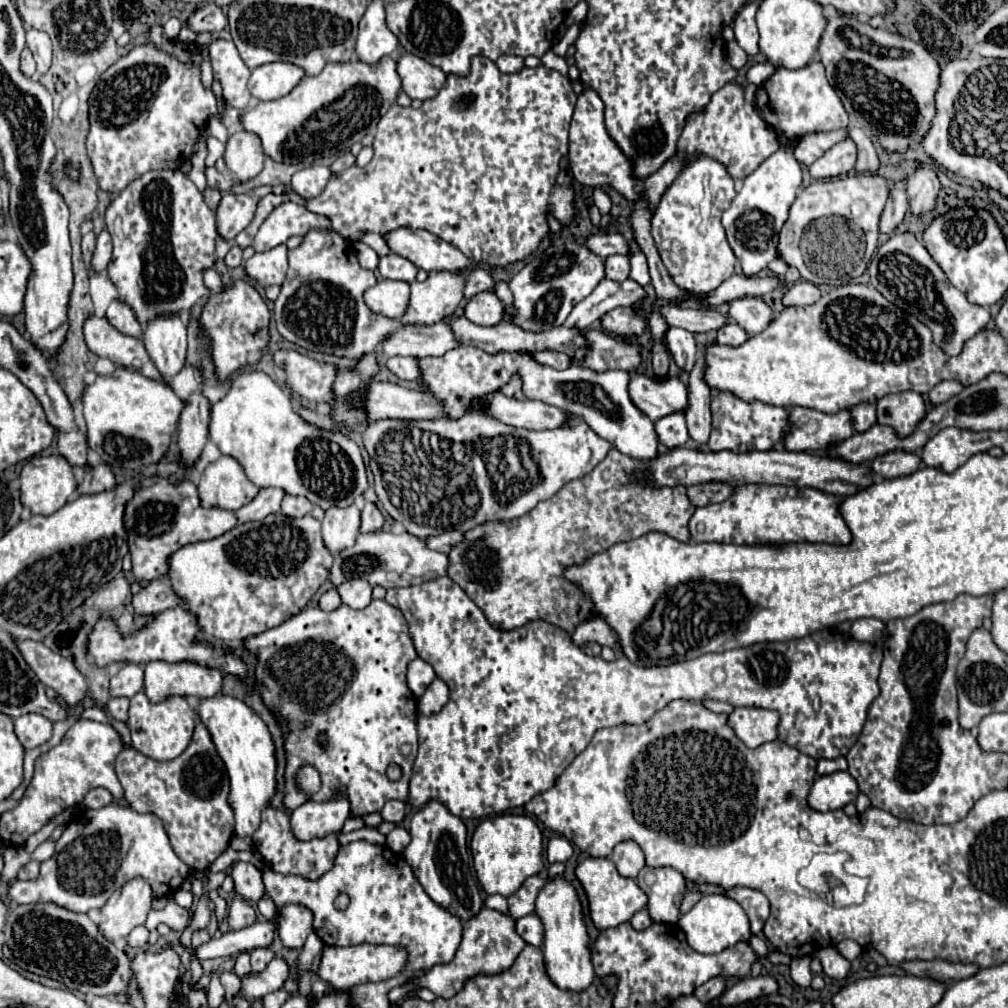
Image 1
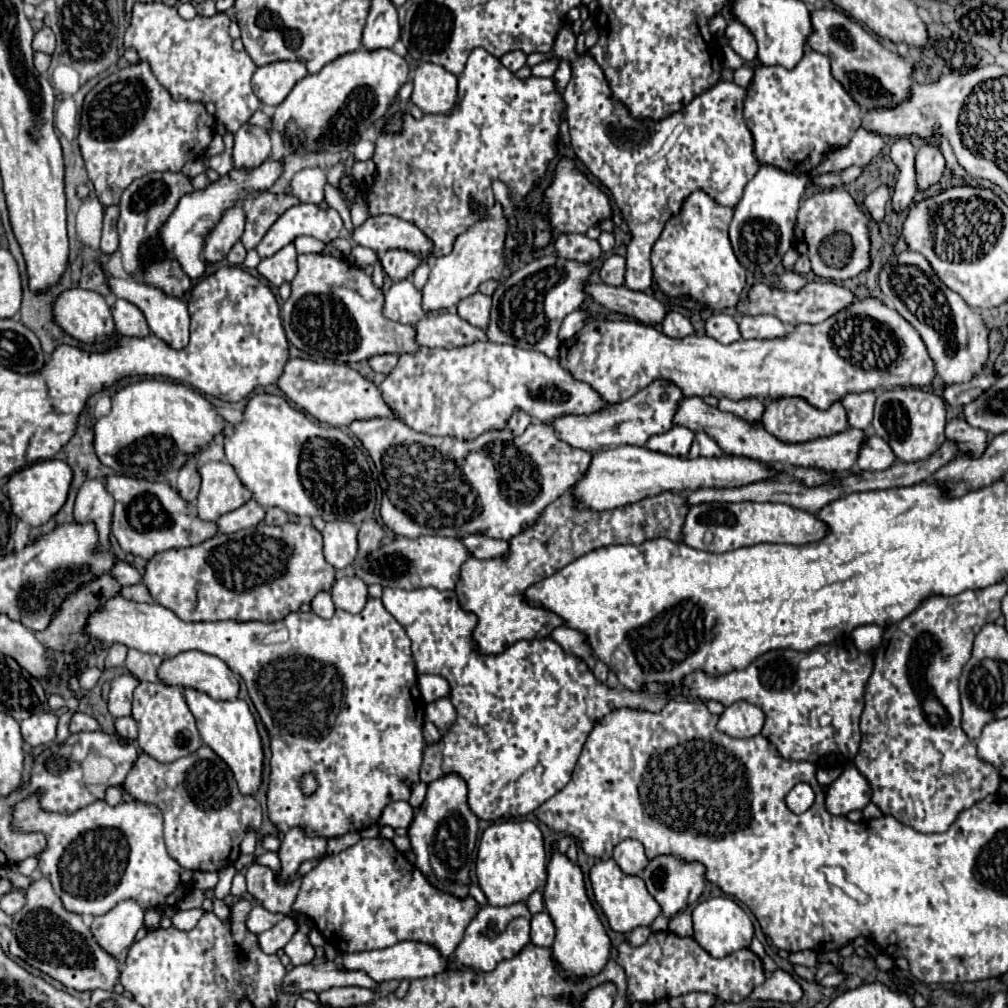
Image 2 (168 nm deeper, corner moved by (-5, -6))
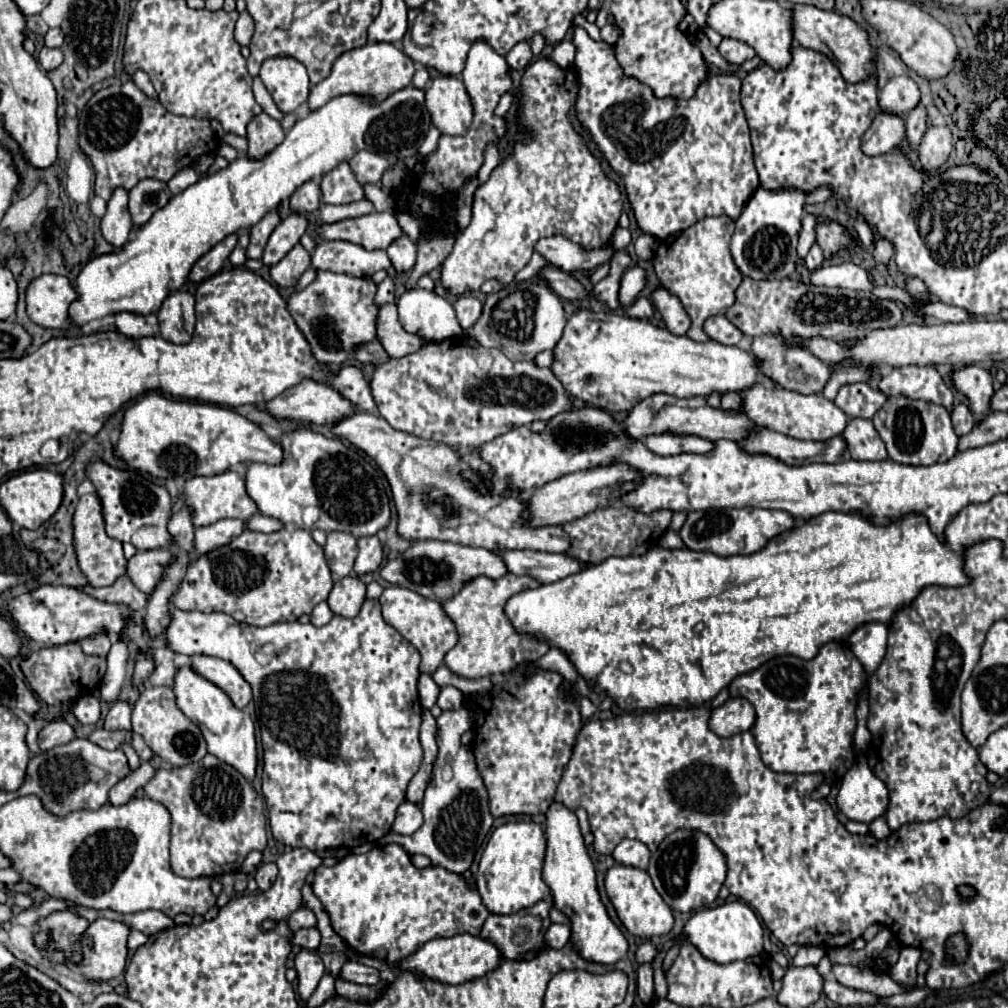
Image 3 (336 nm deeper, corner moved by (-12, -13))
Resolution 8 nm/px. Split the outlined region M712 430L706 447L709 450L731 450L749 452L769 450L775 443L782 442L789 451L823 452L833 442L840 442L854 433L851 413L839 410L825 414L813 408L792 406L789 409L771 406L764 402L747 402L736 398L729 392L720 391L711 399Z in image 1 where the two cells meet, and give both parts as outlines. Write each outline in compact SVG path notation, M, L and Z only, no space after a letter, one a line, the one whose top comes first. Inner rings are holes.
M720 391L711 399L712 430L706 447L709 450L731 450L749 452L769 450L775 443L782 442L788 431L788 409L771 406L764 402L747 402L729 392Z
M792 406L788 409L788 431L782 444L794 452L823 452L831 443L845 440L853 433L849 410L825 414L813 408Z

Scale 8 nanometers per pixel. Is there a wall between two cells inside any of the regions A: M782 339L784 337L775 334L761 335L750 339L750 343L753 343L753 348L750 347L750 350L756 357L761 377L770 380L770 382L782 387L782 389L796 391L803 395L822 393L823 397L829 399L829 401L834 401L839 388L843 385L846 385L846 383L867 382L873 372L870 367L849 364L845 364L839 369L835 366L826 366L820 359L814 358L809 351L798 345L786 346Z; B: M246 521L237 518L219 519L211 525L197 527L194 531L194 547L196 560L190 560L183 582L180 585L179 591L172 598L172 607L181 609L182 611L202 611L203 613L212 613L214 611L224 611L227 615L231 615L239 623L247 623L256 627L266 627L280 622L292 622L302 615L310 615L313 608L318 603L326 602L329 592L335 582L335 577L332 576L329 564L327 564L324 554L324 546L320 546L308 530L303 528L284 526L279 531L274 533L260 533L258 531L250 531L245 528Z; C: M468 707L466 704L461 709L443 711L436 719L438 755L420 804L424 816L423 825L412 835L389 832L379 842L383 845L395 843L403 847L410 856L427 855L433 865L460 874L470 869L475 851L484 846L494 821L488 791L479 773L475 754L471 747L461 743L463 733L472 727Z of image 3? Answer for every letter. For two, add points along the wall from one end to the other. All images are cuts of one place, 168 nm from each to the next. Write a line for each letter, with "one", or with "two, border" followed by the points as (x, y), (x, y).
A: two, border (830, 366), (830, 375), (822, 388), (822, 392)
B: two, border (245, 530), (226, 544), (196, 558)
C: one

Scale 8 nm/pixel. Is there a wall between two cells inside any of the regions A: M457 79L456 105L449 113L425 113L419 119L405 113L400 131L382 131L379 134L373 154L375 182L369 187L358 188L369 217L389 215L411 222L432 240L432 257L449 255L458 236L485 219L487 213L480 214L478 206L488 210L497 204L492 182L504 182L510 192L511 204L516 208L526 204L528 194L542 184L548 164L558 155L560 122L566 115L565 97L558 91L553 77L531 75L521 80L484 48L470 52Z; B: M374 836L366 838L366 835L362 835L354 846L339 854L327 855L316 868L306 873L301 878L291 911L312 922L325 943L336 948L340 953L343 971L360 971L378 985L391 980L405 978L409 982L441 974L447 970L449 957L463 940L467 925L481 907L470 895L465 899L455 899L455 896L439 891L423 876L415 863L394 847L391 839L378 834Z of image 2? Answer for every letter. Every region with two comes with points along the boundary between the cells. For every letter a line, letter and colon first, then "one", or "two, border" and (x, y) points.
A: one
B: two, border (340, 954), (410, 940), (428, 943), (448, 959)

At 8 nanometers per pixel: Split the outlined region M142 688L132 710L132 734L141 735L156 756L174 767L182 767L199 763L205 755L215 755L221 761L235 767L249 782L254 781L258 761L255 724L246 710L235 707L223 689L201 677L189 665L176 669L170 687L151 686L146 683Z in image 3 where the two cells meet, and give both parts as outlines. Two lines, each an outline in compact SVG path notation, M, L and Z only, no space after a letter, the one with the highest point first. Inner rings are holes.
M189 665L176 669L172 689L177 707L199 727L207 743L208 754L235 767L249 782L254 781L258 755L255 724L250 714L235 707L223 689L201 677Z
M146 683L142 688L132 710L132 734L141 735L156 756L174 767L199 763L208 755L207 743L199 727L177 707L172 686L151 686Z

